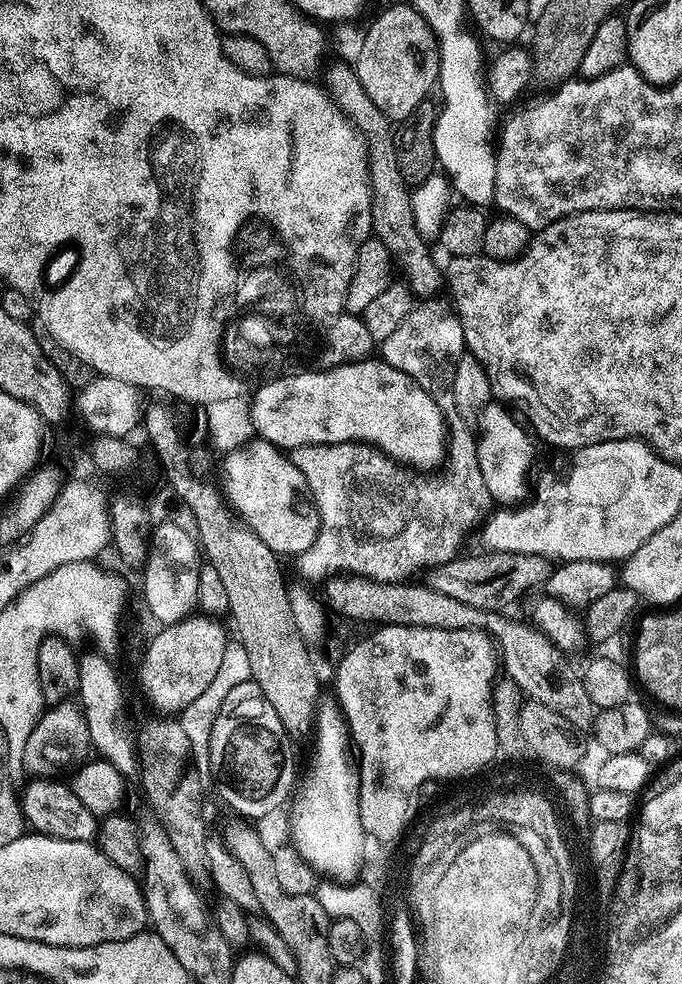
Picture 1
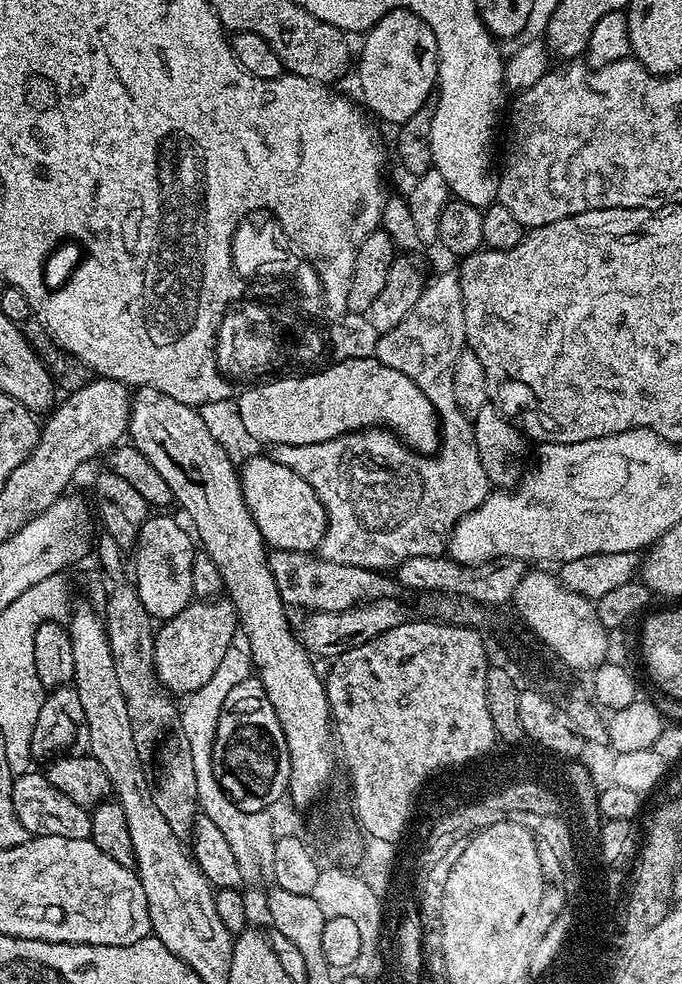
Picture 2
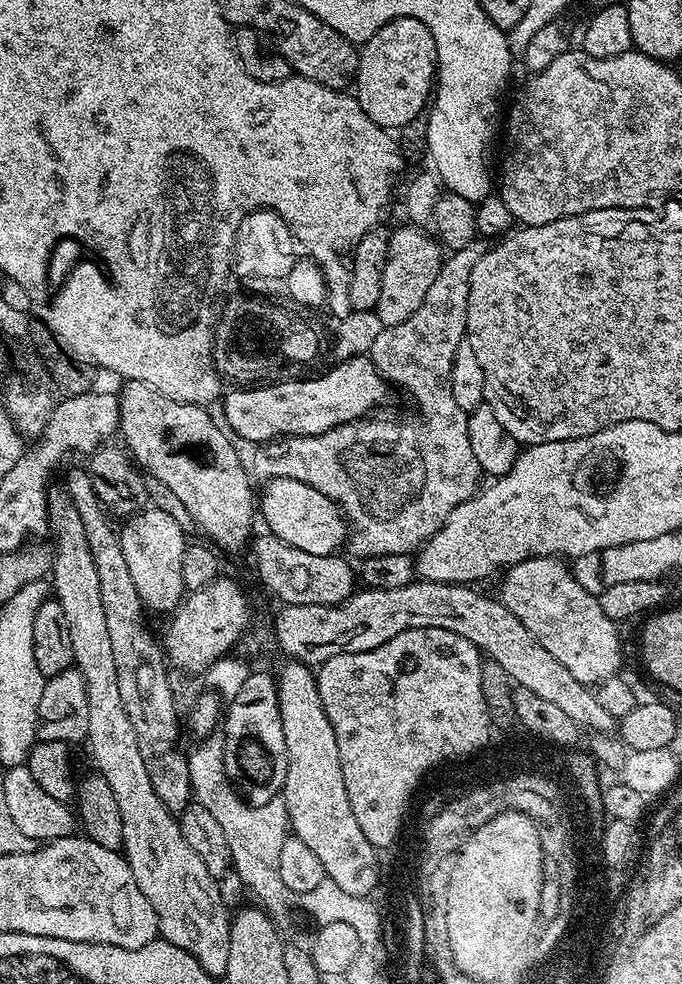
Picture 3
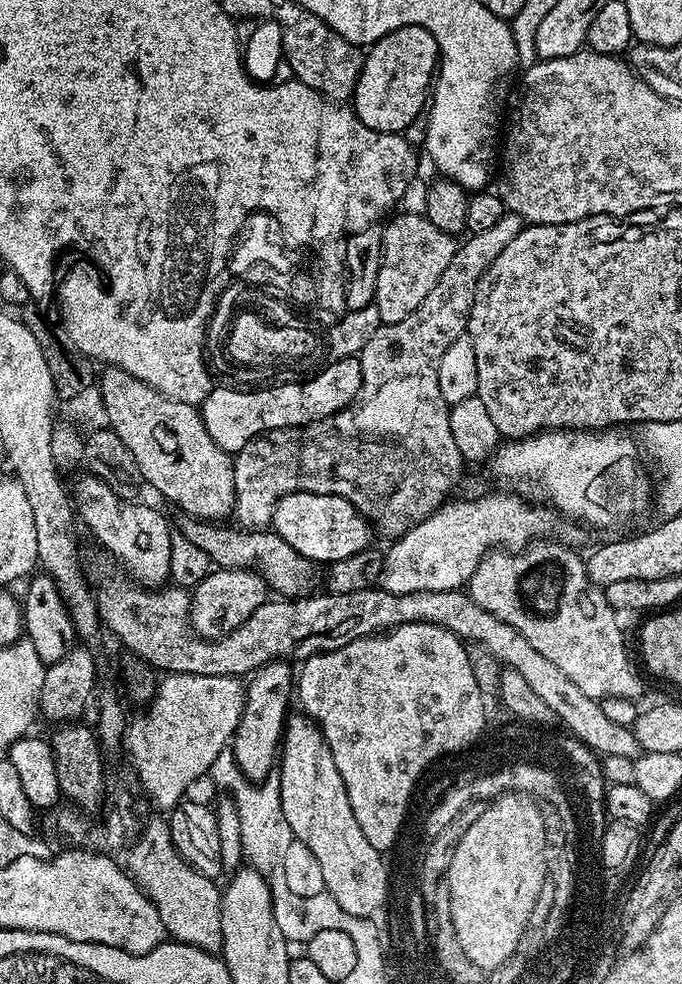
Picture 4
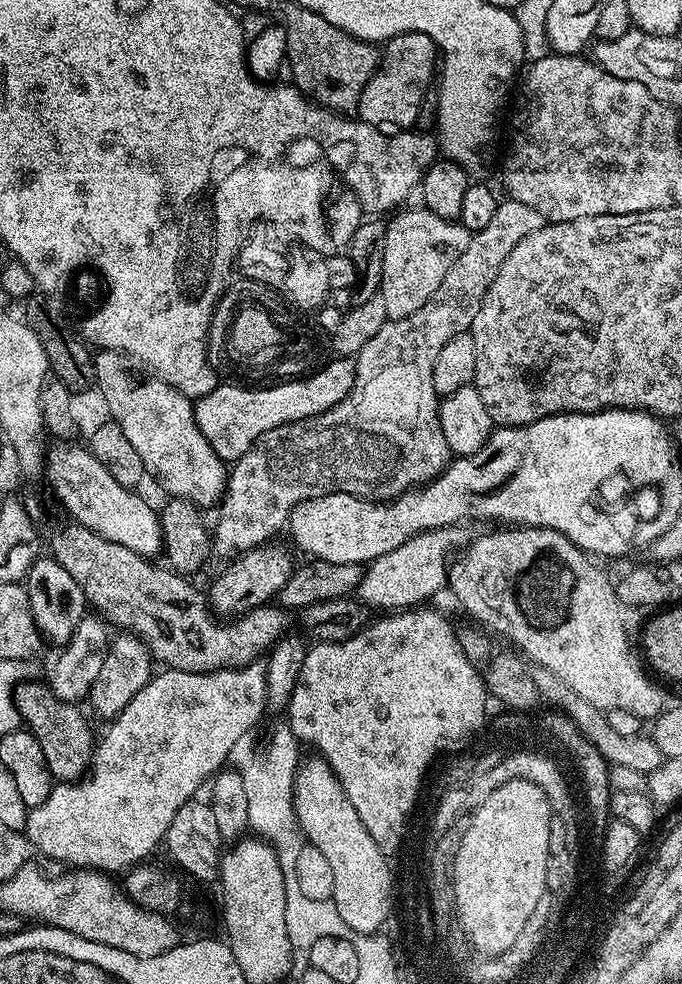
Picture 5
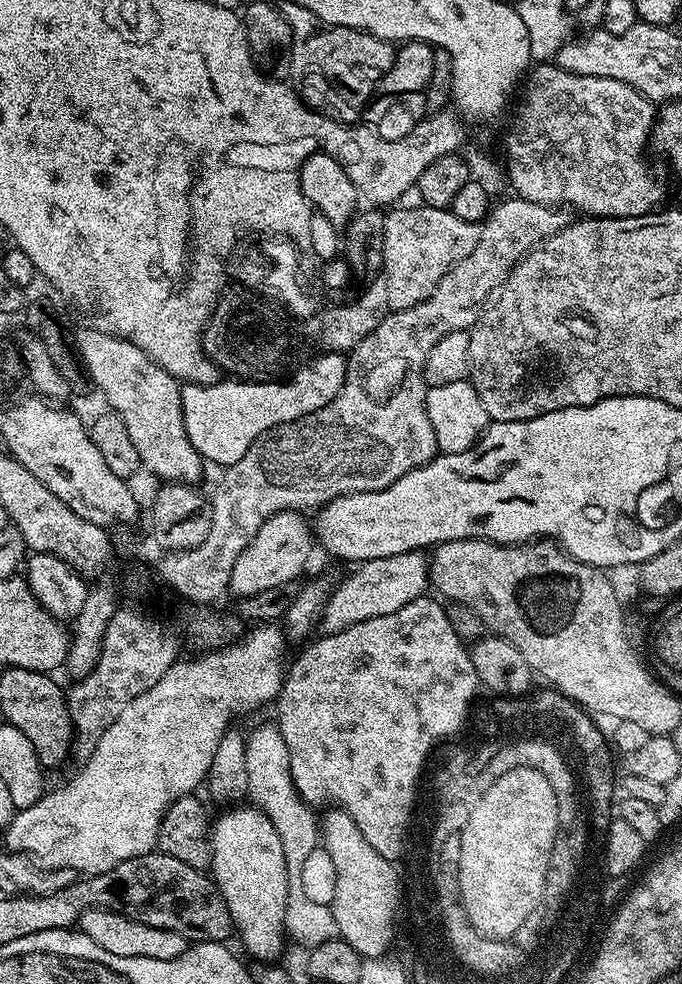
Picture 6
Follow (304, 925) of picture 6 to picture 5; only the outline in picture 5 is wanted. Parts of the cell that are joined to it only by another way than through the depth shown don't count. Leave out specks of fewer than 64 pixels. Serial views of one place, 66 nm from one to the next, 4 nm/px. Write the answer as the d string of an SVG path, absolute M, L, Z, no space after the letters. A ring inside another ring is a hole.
M285 723L274 727L268 734L264 748L256 749L250 744L246 752L251 758L243 760L238 766L246 789L249 806L248 823L251 831L259 839L268 841L276 851L276 857L284 875L286 934L290 934L293 949L307 950L318 938L342 938L353 935L350 926L342 922L342 914L333 906L331 899L311 900L298 890L298 882L294 878L294 862L298 859L298 850L302 843L300 824L296 821L292 806L292 782L296 776L298 759L296 748L298 741Z

